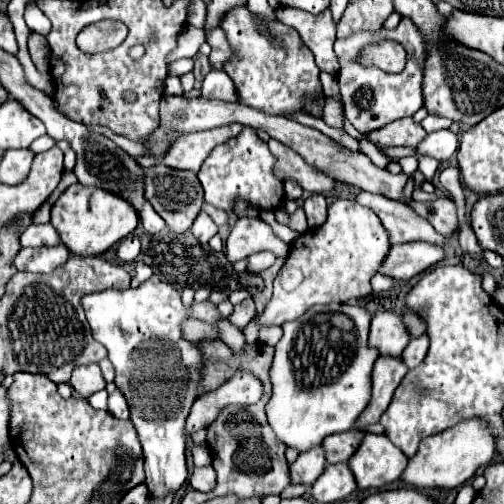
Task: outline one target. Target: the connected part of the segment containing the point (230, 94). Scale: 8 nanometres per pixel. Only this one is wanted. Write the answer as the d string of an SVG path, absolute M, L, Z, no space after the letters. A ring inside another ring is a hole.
M212 70L202 84L202 96L206 98L220 98L220 100L230 100L236 102L236 90L230 80L230 76L224 70Z

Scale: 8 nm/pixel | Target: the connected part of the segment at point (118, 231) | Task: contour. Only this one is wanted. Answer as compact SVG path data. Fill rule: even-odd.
M74 184L52 206L52 226L58 230L62 242L72 254L96 256L106 252L112 244L128 236L138 224L138 212L118 194L108 194L98 186Z

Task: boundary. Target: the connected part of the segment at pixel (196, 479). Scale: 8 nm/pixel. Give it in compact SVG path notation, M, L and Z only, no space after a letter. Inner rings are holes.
M204 466L204 468L194 468L192 478L190 478L190 486L198 492L208 492L216 486L216 472L212 466Z

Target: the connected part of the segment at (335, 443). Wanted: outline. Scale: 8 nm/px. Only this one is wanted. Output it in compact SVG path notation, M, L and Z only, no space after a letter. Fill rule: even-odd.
M352 428L352 430L342 432L342 434L328 436L322 442L322 446L326 448L326 460L328 460L328 464L348 462L350 456L358 450L358 446L364 440L364 436L366 436L366 432L362 432L358 428Z

